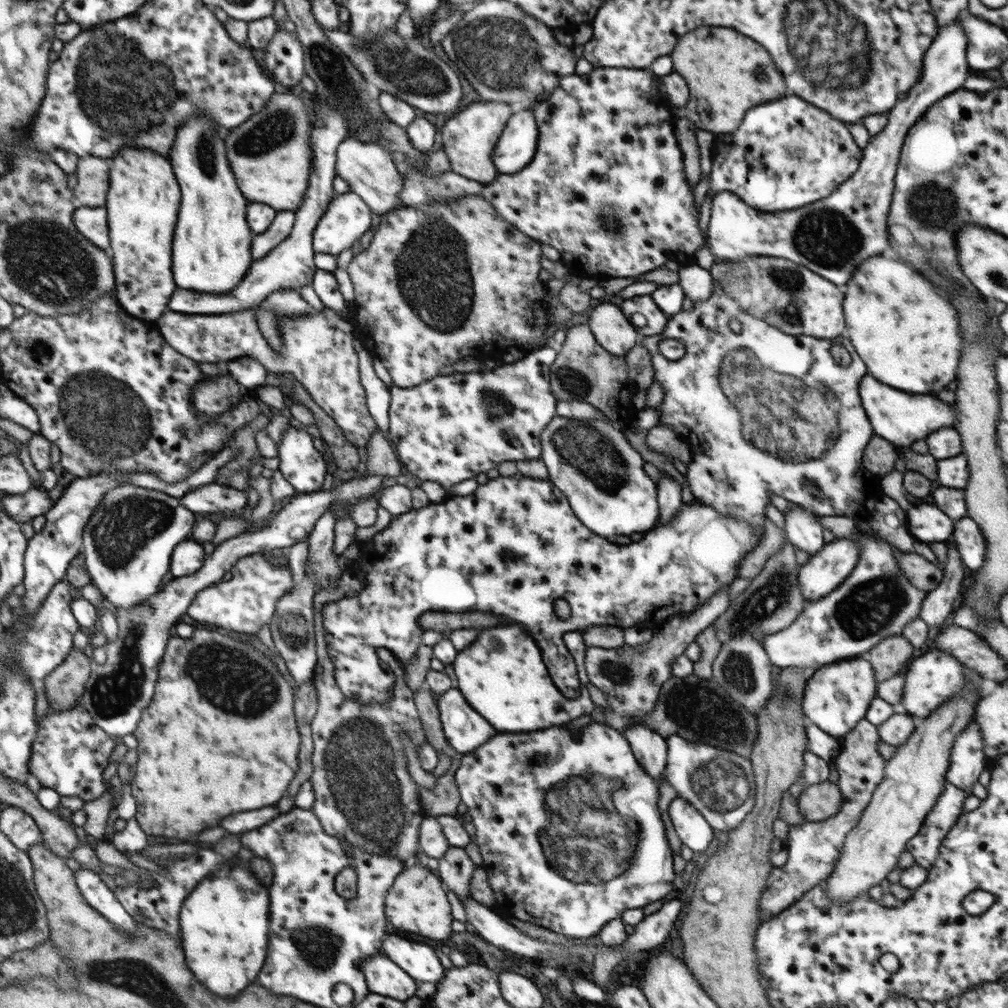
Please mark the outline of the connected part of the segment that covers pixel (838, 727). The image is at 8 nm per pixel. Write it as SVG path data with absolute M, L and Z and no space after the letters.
M865 656L838 660L813 669L806 681L802 710L807 720L826 734L842 740L868 712L872 699L877 696L874 669Z

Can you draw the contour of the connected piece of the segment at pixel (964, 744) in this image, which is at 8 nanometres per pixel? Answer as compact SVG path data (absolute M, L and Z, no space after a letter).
M974 720L968 723L968 727L954 740L945 780L966 792L966 796L970 796L971 787L978 781L982 772L988 769L988 766L982 731Z

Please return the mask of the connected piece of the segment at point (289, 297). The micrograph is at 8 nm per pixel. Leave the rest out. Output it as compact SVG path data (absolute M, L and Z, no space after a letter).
M278 290L272 292L255 310L258 320L262 320L262 330L266 332L266 341L270 348L280 350L282 340L276 336L274 326L280 318L288 316L304 316L314 314L315 309L300 295L300 290Z

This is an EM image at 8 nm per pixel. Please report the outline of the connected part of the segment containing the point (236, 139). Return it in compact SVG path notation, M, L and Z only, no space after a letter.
M274 93L260 112L252 114L242 125L228 130L226 157L236 177L238 188L251 202L264 203L277 210L296 211L302 204L312 172L312 109L289 93Z

